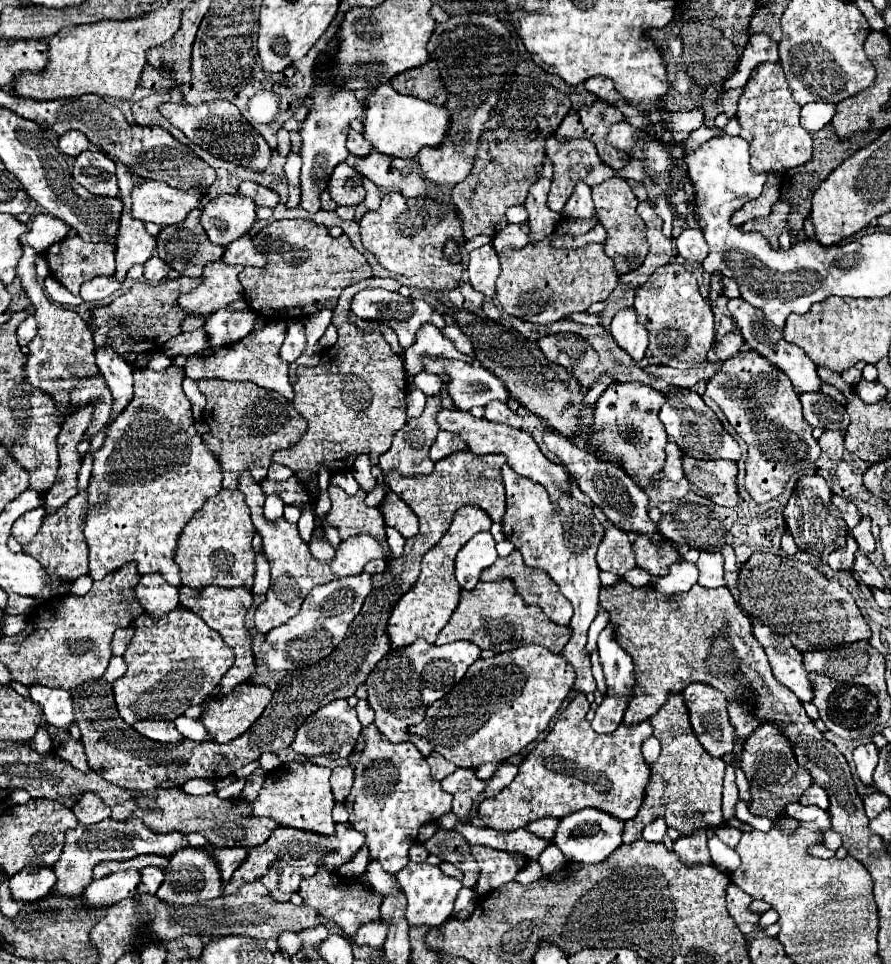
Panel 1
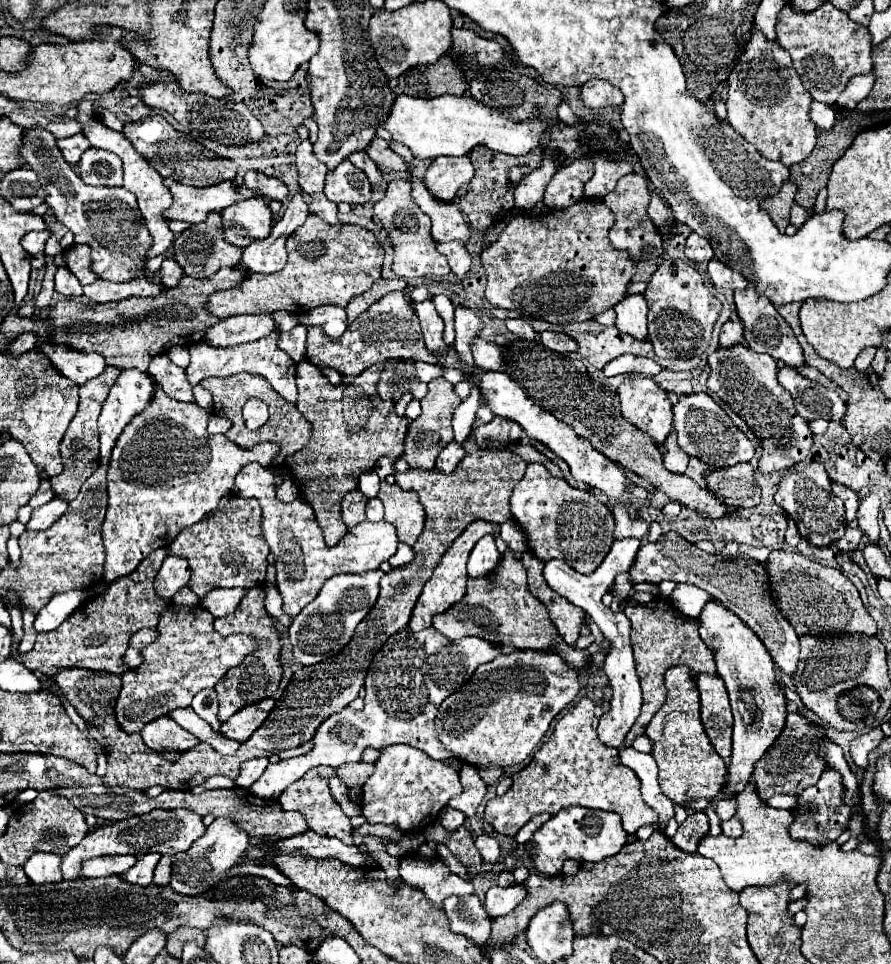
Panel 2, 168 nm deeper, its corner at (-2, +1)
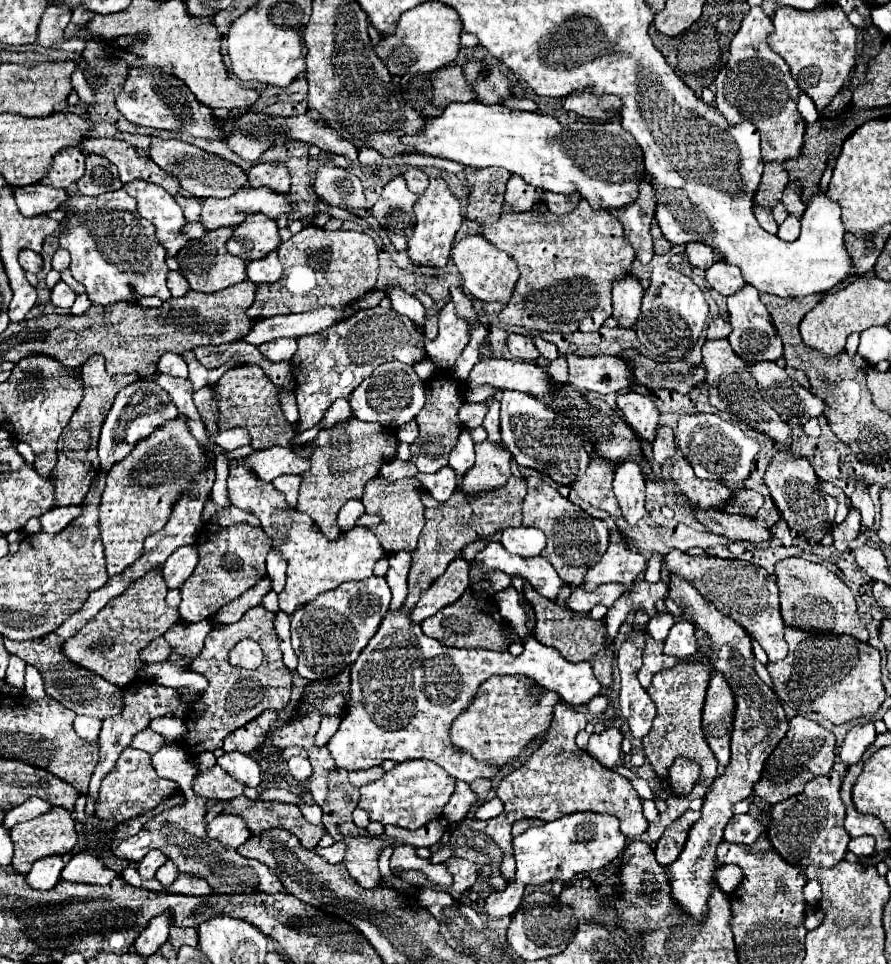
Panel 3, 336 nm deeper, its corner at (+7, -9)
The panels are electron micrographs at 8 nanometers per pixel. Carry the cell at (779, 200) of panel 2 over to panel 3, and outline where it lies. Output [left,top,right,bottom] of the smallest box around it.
[754,164,788,208]

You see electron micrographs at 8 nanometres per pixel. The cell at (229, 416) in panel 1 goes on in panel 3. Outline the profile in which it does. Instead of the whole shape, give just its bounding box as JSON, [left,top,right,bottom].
[212,364,296,450]

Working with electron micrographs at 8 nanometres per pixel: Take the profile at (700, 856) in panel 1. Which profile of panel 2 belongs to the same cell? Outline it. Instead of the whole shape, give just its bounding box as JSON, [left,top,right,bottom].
[671,812,709,852]

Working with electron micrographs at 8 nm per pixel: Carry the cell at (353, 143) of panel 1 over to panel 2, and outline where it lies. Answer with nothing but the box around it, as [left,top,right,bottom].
[367,138,411,174]

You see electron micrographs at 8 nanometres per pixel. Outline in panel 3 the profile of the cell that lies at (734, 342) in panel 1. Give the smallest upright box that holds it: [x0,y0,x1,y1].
[708,316,732,340]

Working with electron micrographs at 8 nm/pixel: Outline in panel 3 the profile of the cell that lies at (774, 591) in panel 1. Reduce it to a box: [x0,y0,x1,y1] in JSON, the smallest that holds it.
[774,558,868,642]

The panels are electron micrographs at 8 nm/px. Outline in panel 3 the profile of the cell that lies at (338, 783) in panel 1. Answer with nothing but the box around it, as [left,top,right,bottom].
[348,766,384,788]

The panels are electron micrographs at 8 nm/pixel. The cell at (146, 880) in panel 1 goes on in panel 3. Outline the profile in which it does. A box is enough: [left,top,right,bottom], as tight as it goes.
[156,860,178,886]

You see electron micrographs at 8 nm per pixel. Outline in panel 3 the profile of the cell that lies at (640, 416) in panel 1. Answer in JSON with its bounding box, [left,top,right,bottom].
[616,390,660,442]

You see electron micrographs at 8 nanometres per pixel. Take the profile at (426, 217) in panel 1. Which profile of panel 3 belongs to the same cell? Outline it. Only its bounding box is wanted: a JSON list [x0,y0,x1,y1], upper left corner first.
[372,176,416,252]

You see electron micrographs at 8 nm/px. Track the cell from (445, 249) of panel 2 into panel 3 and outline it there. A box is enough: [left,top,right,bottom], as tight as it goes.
[408,178,462,268]

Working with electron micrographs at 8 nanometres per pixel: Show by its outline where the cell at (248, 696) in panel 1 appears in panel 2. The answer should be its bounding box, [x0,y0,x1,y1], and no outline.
[221,698,275,742]

